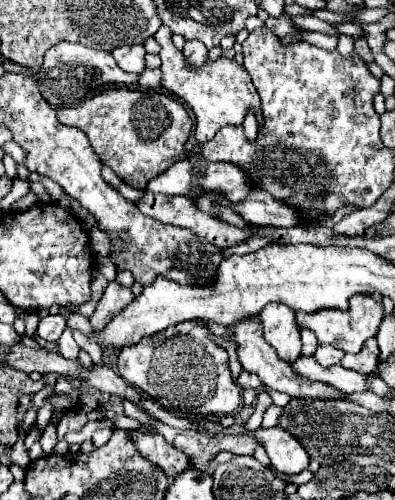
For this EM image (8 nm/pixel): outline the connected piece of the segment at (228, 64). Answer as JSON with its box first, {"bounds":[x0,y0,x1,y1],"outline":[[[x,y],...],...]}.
{"bounds":[154,26,262,144],"outline":[[[160,26],[158,32],[154,34],[154,40],[162,46],[160,50],[160,58],[162,58],[162,84],[174,92],[176,96],[180,96],[184,102],[190,104],[190,108],[196,114],[196,140],[200,144],[208,142],[214,138],[214,134],[222,128],[222,126],[240,126],[244,116],[248,112],[256,114],[258,120],[258,130],[262,130],[262,106],[260,106],[260,96],[254,88],[254,84],[250,82],[248,72],[236,64],[230,58],[218,58],[216,62],[208,62],[208,66],[202,68],[190,68],[182,56],[182,52],[172,44],[172,30],[168,30],[168,26]]]}

